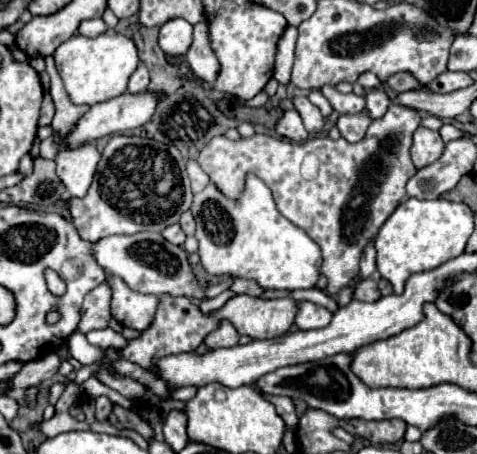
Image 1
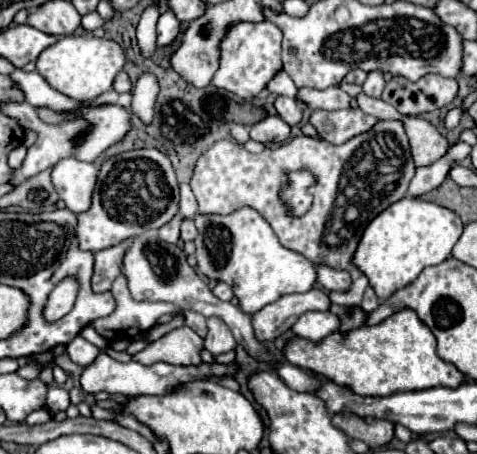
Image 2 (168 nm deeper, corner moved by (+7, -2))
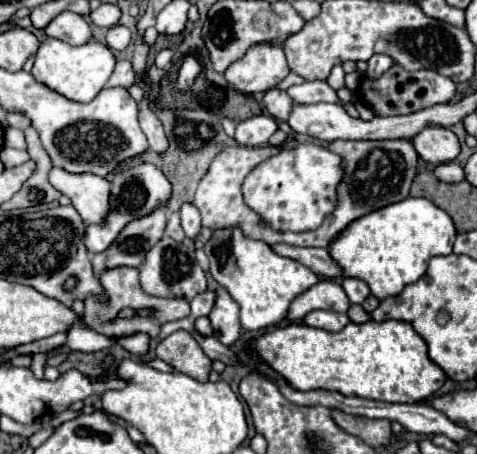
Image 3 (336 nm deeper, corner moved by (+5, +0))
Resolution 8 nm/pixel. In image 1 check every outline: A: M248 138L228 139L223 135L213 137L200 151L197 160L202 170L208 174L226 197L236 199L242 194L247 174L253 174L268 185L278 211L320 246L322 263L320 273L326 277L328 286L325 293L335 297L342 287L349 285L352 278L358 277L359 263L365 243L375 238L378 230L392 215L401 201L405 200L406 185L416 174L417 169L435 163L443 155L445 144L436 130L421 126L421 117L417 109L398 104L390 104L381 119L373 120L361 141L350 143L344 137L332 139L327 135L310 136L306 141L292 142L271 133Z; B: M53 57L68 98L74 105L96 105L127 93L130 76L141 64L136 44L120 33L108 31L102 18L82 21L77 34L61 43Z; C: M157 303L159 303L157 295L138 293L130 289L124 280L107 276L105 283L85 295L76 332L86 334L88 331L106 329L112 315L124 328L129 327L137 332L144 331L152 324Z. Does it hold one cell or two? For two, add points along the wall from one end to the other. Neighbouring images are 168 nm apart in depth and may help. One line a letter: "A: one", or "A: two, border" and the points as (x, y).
A: two, border (420, 126), (412, 134), (412, 142), (409, 149), (411, 163), (416, 170)
B: two, border (107, 31), (90, 37), (77, 34)
C: two, border (106, 281), (111, 293), (111, 315)

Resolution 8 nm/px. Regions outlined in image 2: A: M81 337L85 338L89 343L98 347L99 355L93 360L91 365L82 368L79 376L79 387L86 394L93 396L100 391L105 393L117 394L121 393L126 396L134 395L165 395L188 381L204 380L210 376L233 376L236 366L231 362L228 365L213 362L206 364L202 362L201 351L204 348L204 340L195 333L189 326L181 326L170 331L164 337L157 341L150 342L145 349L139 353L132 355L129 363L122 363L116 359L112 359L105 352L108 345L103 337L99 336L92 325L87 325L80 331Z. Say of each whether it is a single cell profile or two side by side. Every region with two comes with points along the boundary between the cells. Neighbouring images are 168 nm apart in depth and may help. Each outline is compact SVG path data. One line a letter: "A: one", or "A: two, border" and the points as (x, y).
A: two, border (132, 360), (143, 364), (162, 361), (185, 366), (198, 365), (202, 362)

